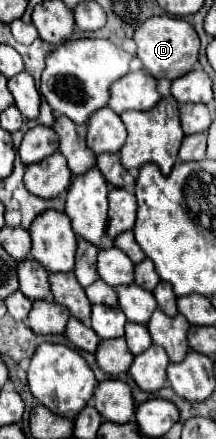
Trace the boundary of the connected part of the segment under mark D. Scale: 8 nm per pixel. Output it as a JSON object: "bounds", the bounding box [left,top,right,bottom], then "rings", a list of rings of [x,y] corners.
{"bounds":[135,16,199,80],"rings":[[[171,16],[147,18],[135,30],[135,42],[137,42],[137,58],[143,62],[145,70],[157,80],[159,78],[175,80],[191,72],[199,56],[199,36],[193,30],[193,26],[181,18],[171,18]]]}

